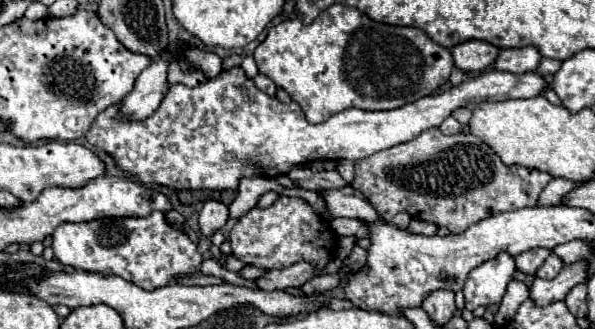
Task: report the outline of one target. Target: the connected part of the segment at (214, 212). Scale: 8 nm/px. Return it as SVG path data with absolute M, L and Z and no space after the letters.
M208 200L200 212L200 232L204 236L212 236L216 230L220 230L228 222L228 206L216 200Z

